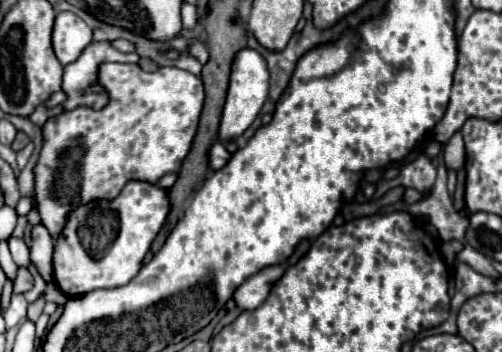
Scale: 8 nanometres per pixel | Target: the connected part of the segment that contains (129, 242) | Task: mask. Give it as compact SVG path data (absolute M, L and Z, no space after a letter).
M136 180L128 182L114 200L96 200L76 208L54 246L54 280L58 288L74 298L98 288L128 284L142 268L142 260L168 212L168 192L156 184Z

